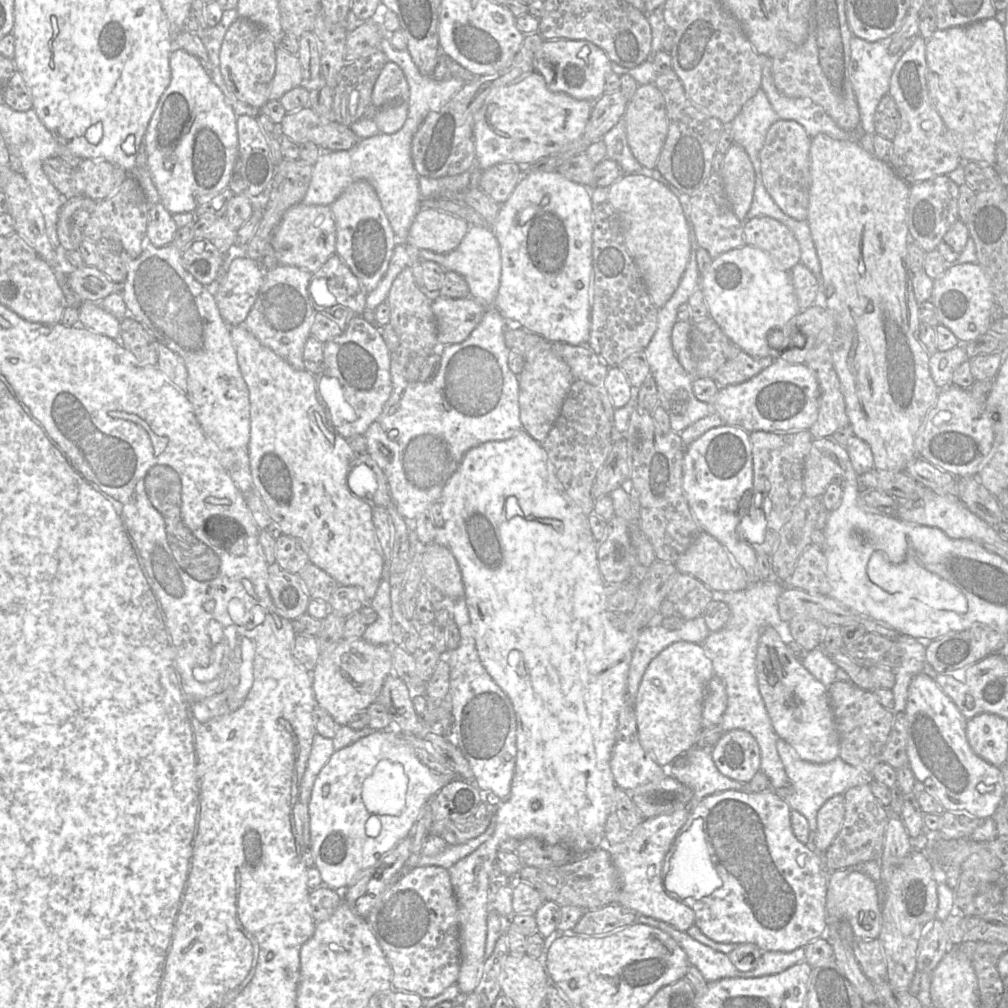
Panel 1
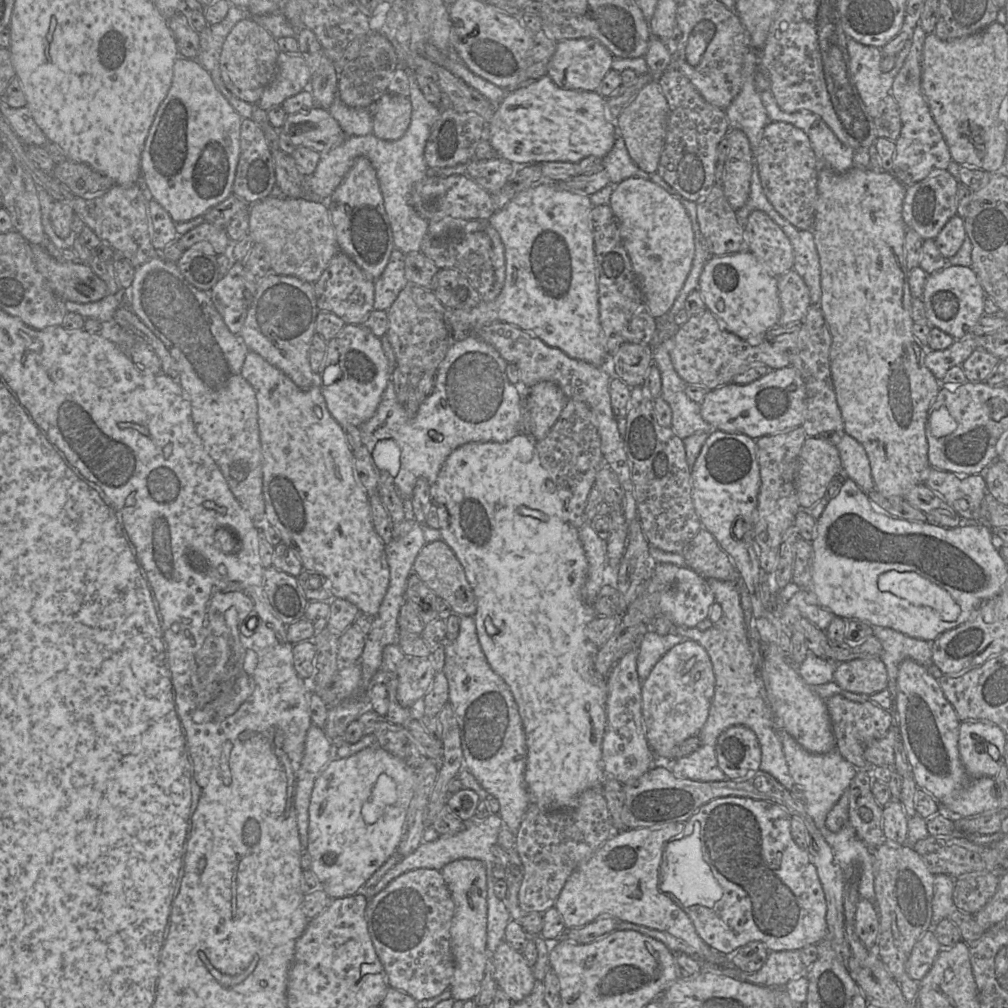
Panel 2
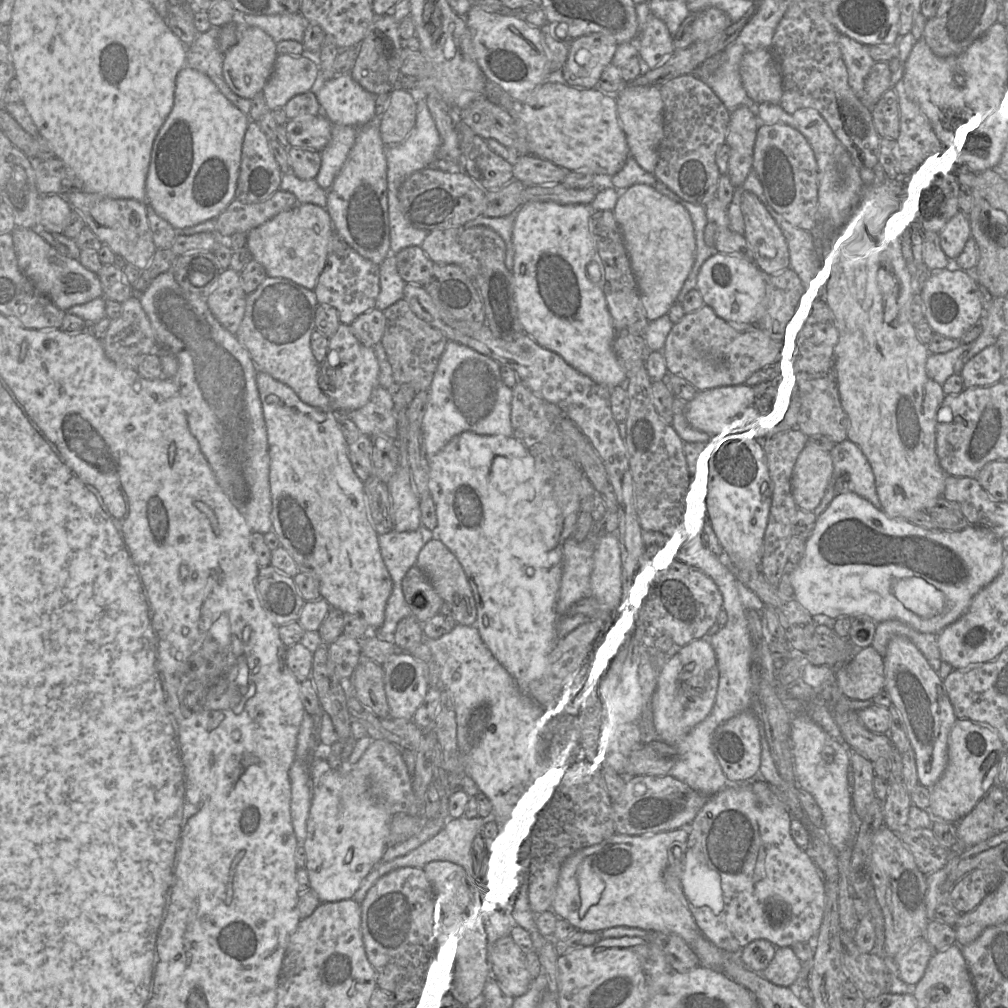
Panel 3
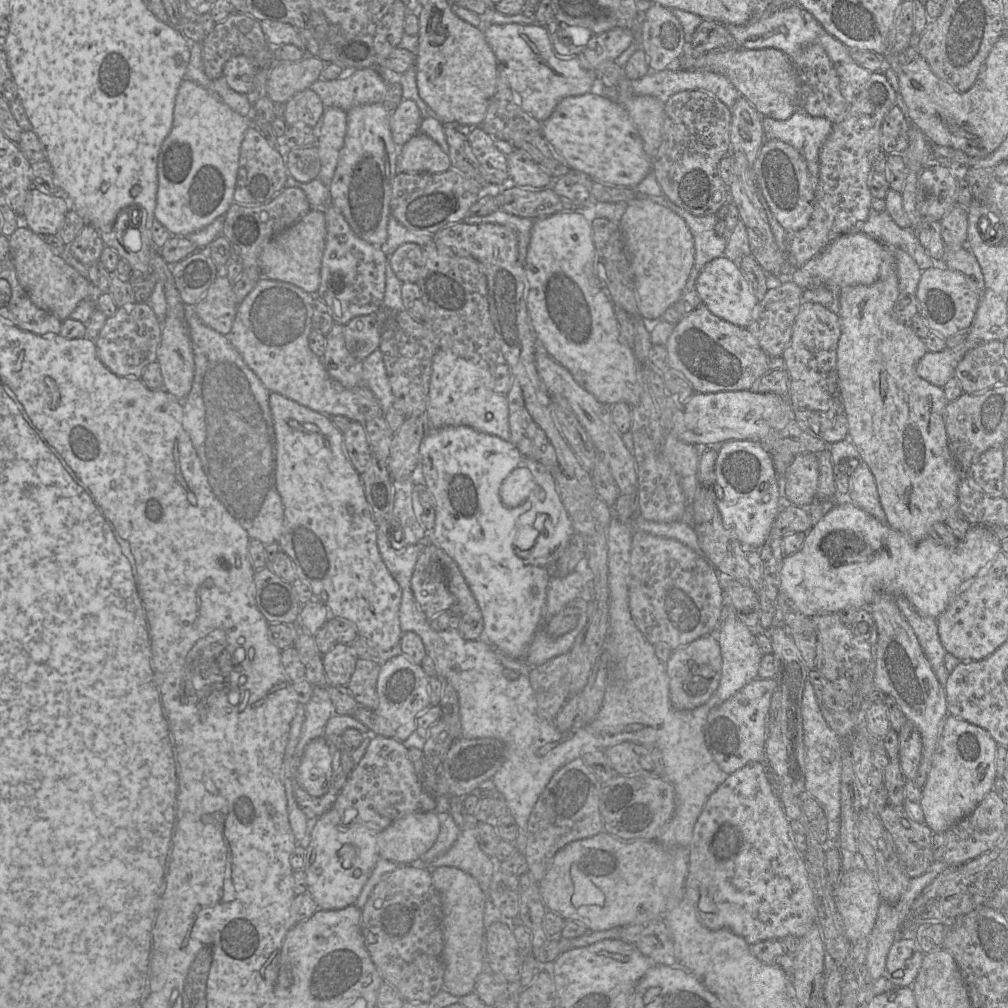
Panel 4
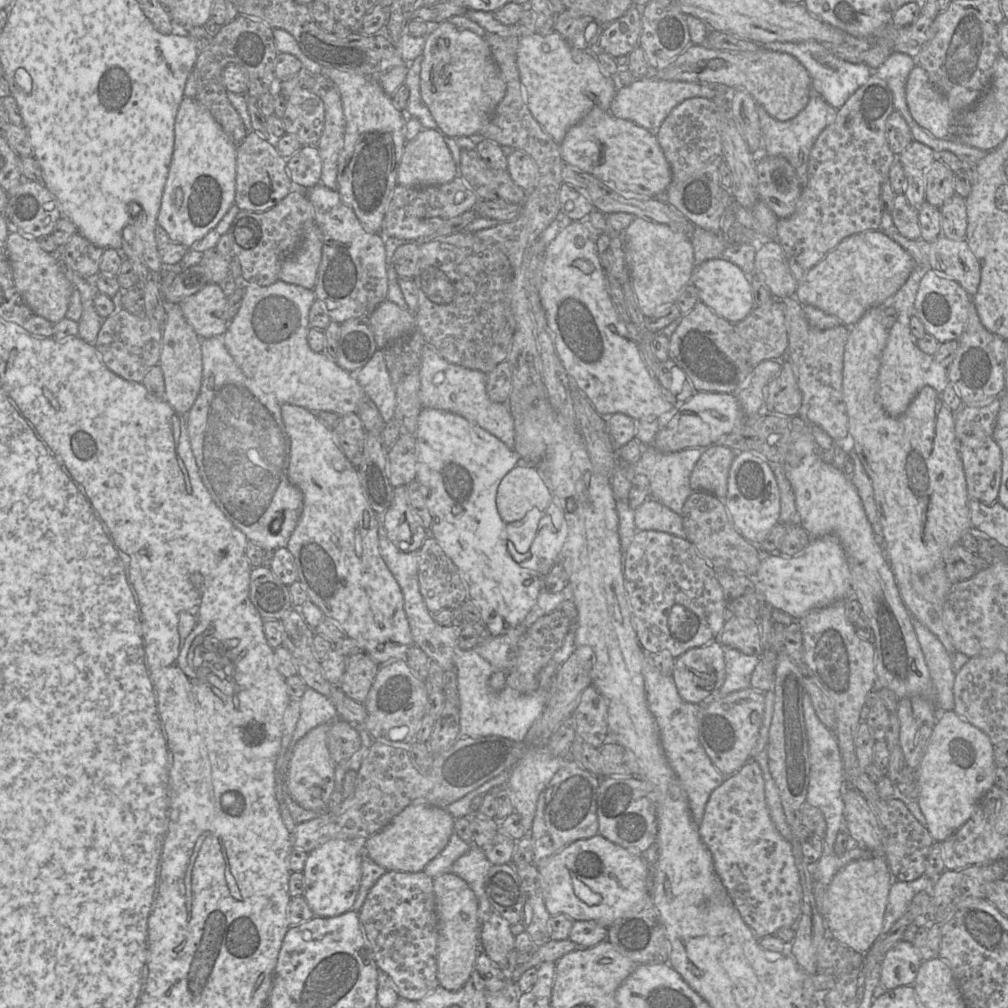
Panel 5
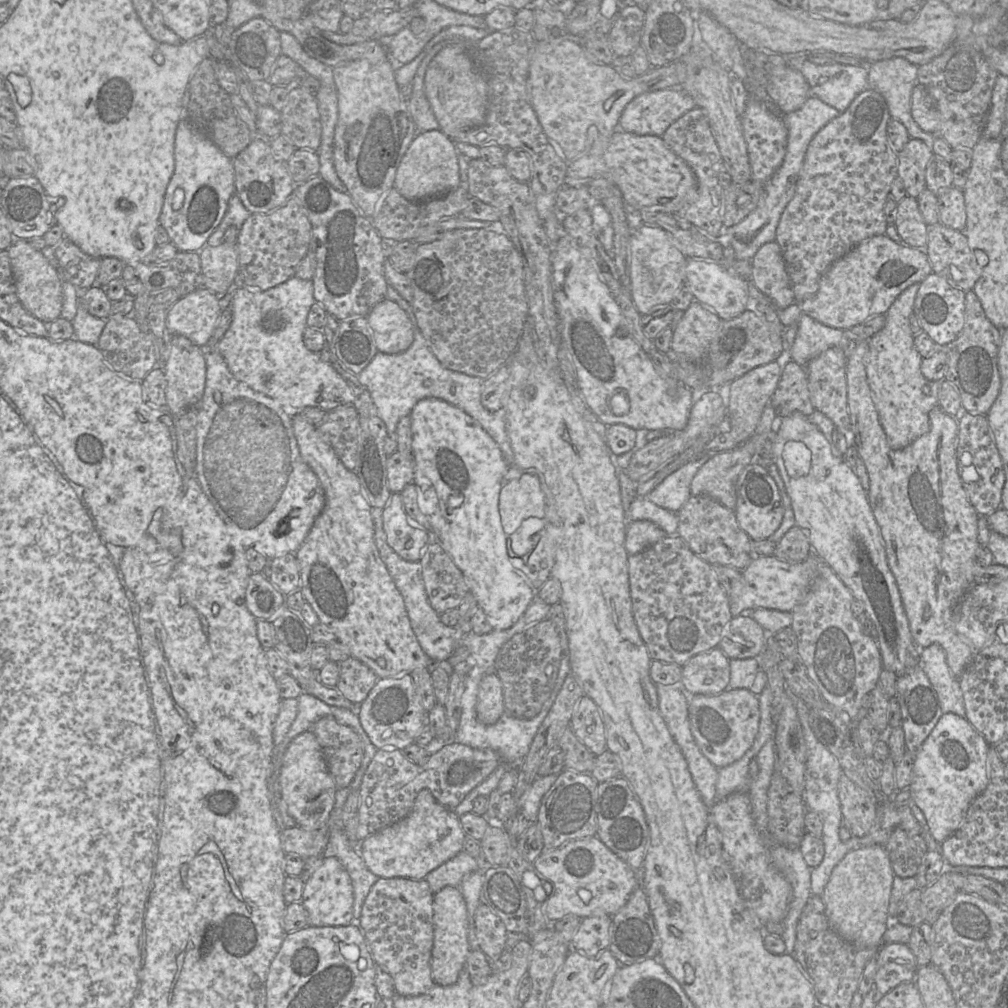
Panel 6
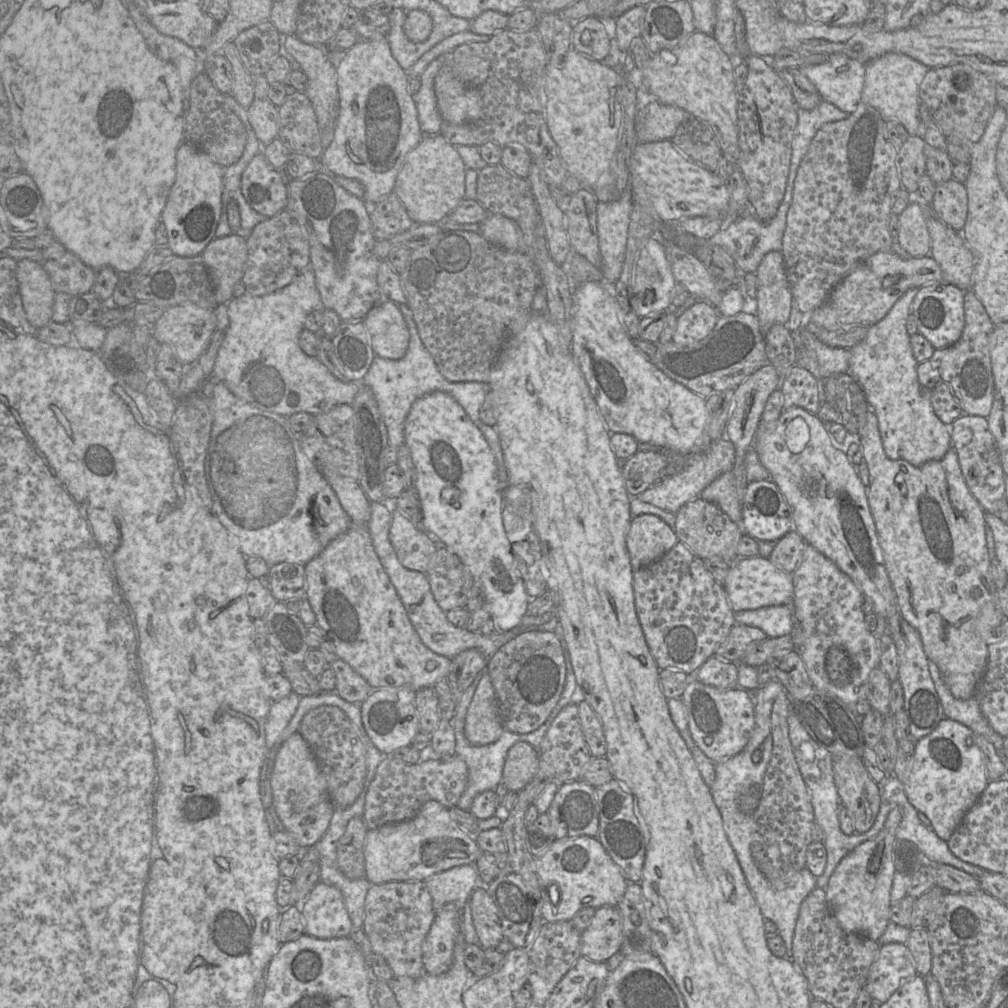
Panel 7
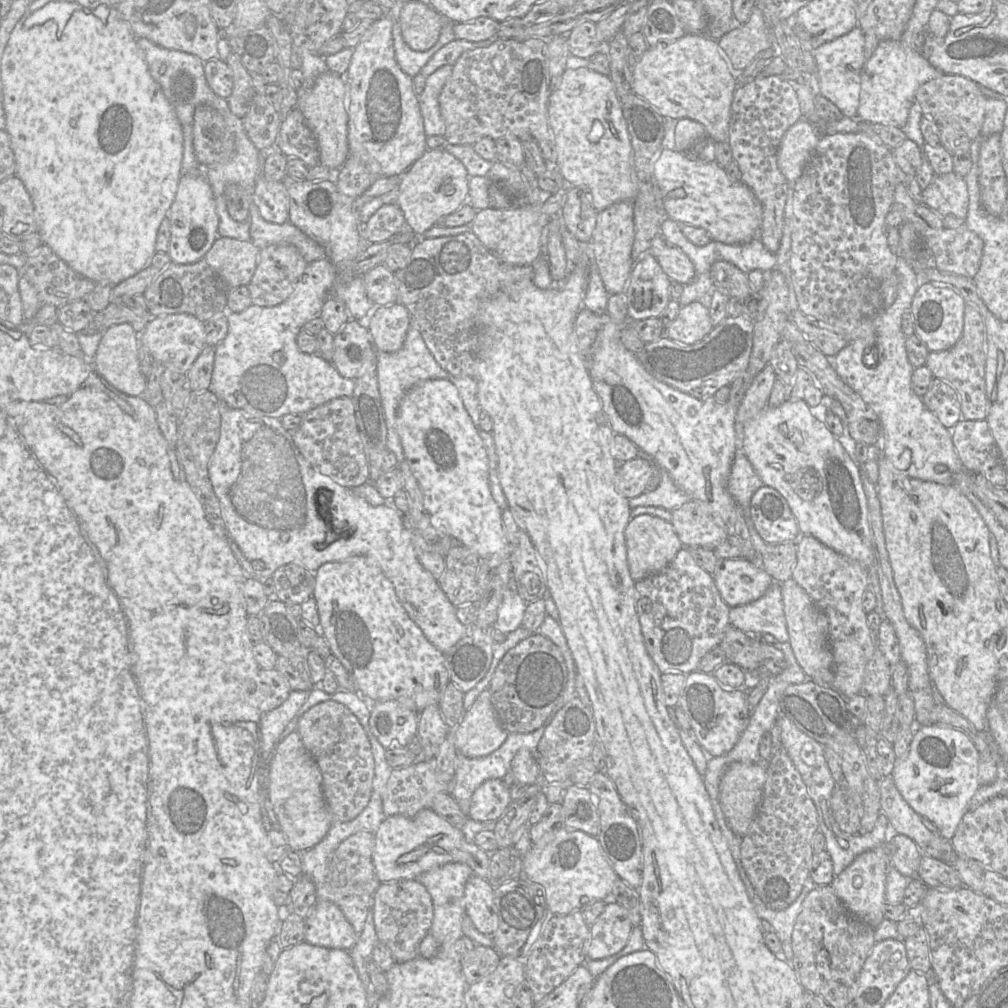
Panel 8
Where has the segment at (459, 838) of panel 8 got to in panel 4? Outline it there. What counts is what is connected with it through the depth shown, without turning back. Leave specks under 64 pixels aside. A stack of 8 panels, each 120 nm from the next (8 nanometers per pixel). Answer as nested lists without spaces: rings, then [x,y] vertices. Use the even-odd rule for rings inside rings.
[[[411,812],[395,820],[377,835],[380,859],[410,865],[435,843],[441,816],[433,812]]]

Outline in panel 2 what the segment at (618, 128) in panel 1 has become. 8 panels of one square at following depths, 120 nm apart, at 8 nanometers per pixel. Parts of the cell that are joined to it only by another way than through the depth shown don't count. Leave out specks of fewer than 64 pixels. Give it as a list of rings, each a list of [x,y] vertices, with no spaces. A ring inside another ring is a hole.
[[[617,133],[610,152],[602,158],[602,165],[610,180],[609,185],[617,185],[623,180],[636,177],[650,180],[651,175],[641,170],[631,159],[623,138]]]

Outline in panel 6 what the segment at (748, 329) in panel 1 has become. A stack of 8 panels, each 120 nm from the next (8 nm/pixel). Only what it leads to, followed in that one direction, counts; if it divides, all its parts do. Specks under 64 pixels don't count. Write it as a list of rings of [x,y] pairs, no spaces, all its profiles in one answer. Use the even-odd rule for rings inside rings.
[[[688,258],[684,286],[692,293],[694,300],[706,304],[722,321],[736,318],[746,310],[749,298],[748,279],[740,277],[732,269],[717,262]]]

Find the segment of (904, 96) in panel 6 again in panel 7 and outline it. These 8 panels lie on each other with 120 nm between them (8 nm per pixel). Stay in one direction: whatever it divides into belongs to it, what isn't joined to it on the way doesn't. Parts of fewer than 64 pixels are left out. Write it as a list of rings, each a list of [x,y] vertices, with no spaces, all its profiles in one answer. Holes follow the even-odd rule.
[[[886,53],[866,64],[861,102],[880,112],[885,121],[900,122],[909,135],[922,135],[920,85],[930,68],[903,53]]]

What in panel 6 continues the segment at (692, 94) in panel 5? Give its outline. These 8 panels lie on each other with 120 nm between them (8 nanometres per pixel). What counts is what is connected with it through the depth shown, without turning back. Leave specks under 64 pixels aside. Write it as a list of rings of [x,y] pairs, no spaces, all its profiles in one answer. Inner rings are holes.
[[[681,88],[642,93],[625,106],[618,127],[636,135],[661,137],[673,122],[694,107],[691,96]]]

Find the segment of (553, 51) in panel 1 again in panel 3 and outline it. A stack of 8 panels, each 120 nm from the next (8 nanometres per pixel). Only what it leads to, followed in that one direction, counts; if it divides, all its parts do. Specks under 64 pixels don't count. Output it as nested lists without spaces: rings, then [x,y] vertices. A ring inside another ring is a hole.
[[[591,33],[575,39],[560,77],[572,87],[595,88],[604,69],[612,63],[618,43],[609,35]]]

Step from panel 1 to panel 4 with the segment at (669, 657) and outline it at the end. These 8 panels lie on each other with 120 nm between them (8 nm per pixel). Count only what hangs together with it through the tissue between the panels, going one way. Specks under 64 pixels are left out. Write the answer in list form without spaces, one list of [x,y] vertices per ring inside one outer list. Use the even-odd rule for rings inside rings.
[[[706,635],[674,650],[665,664],[670,700],[678,710],[692,710],[705,704],[717,690],[722,673],[722,655],[714,636]]]

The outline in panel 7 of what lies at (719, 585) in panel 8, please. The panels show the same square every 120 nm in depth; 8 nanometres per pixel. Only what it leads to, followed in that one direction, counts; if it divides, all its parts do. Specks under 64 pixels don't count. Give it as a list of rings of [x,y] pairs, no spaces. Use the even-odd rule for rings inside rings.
[[[759,555],[738,558],[731,562],[723,587],[734,612],[767,606],[791,605],[794,595],[792,574],[776,567],[769,558]]]

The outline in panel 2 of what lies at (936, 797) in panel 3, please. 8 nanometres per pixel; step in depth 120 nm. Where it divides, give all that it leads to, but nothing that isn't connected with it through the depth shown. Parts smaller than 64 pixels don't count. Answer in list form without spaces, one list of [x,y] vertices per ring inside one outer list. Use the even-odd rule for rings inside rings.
[[[988,720],[960,723],[958,749],[966,772],[974,777],[995,778],[1004,763],[1007,736]]]

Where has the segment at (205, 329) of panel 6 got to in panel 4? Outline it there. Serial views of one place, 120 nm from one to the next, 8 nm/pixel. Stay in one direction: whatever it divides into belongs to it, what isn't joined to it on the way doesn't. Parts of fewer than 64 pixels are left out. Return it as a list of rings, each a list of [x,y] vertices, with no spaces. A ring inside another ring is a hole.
[[[217,276],[195,305],[195,311],[204,324],[226,336],[231,331],[238,305],[233,285],[226,276]]]

